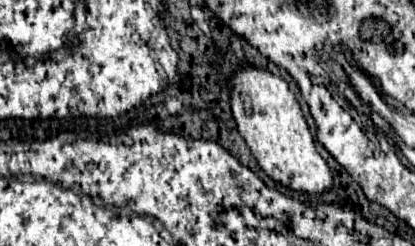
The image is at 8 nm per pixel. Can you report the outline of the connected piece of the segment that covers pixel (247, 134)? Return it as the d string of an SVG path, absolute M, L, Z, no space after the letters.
M254 65L238 67L234 71L234 79L236 79L234 91L236 93L242 91L250 97L250 109L244 109L240 97L232 97L230 99L232 113L234 113L240 135L248 143L262 171L266 171L268 177L272 177L274 181L294 191L322 193L330 189L332 187L330 169L314 147L314 139L308 131L302 109L294 93L290 91L288 83L282 77L272 75L270 71L258 69Z

